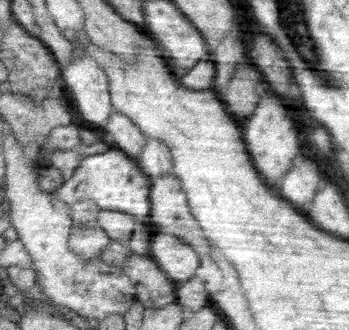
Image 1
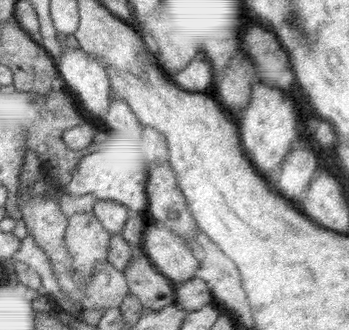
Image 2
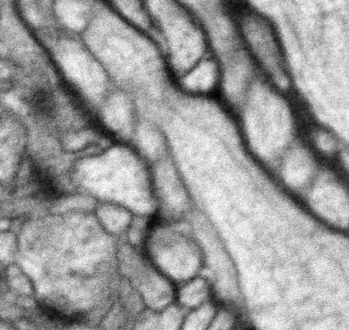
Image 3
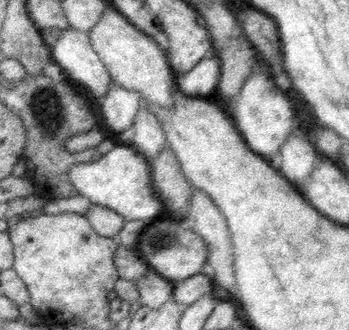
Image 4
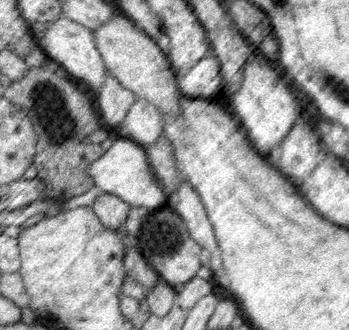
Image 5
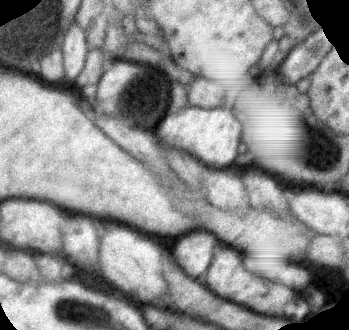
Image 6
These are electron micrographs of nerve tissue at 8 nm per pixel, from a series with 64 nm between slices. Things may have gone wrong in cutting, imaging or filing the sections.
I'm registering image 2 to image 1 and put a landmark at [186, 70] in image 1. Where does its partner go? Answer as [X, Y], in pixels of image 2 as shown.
[178, 68]

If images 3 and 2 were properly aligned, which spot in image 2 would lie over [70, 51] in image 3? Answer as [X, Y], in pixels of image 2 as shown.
[67, 52]

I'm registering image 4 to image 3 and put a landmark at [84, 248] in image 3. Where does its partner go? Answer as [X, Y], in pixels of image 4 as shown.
[78, 251]

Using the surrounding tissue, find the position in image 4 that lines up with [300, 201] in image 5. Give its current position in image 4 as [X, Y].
[298, 195]

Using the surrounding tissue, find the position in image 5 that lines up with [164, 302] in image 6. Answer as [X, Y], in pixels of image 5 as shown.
[252, 51]

